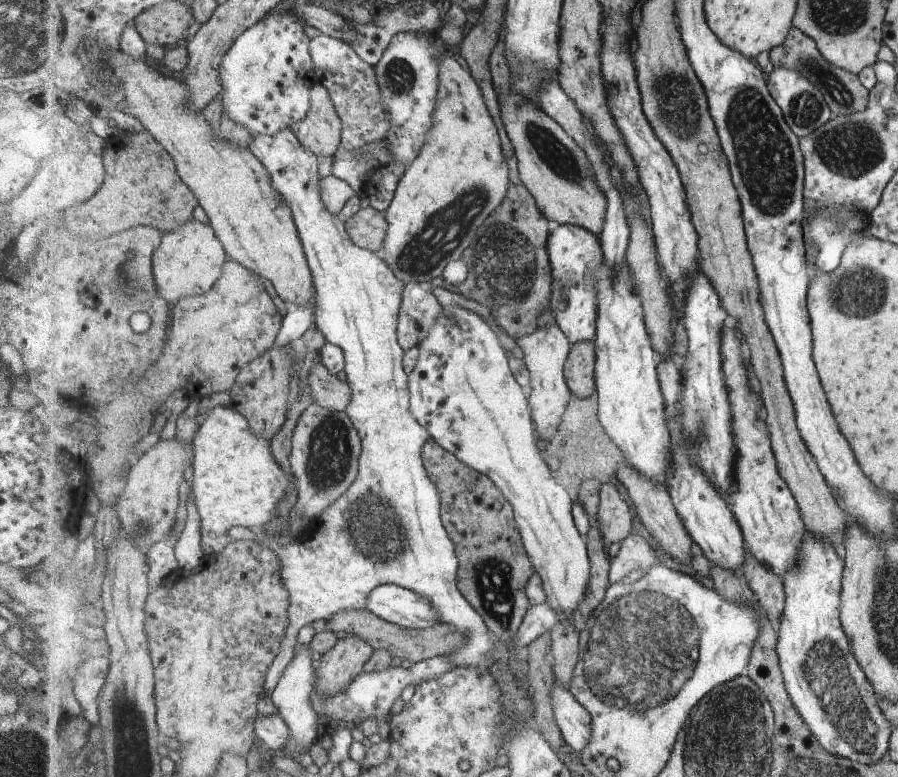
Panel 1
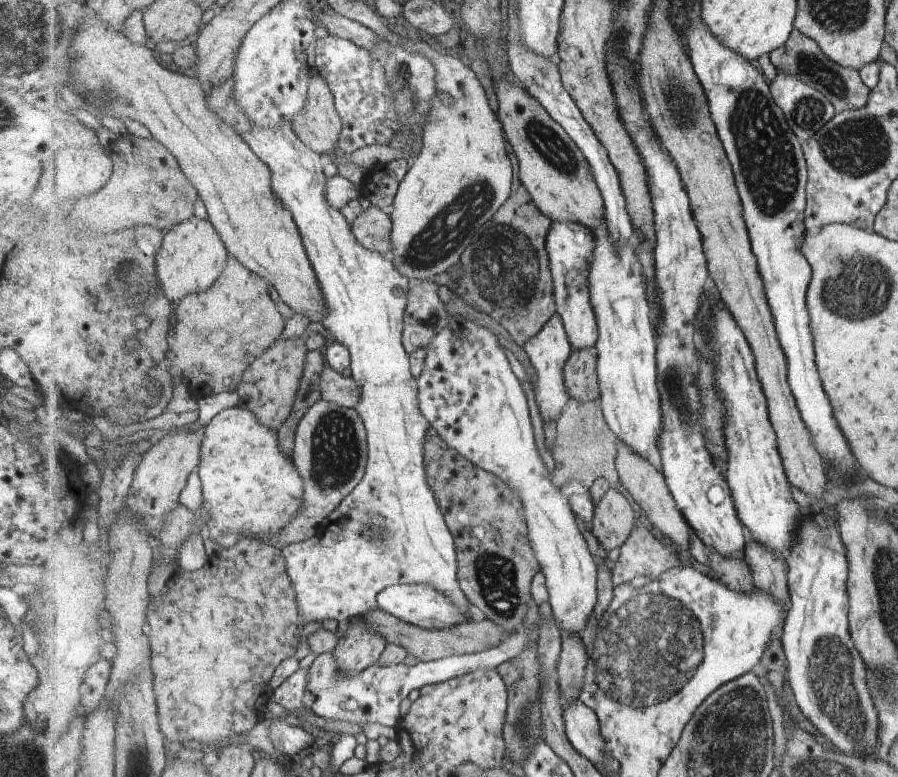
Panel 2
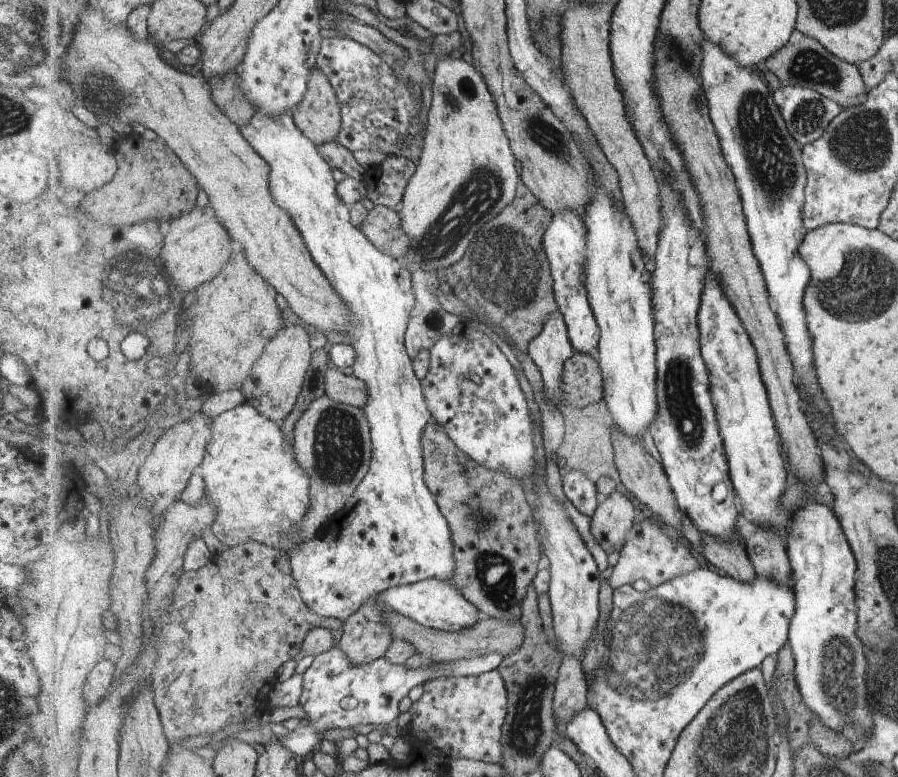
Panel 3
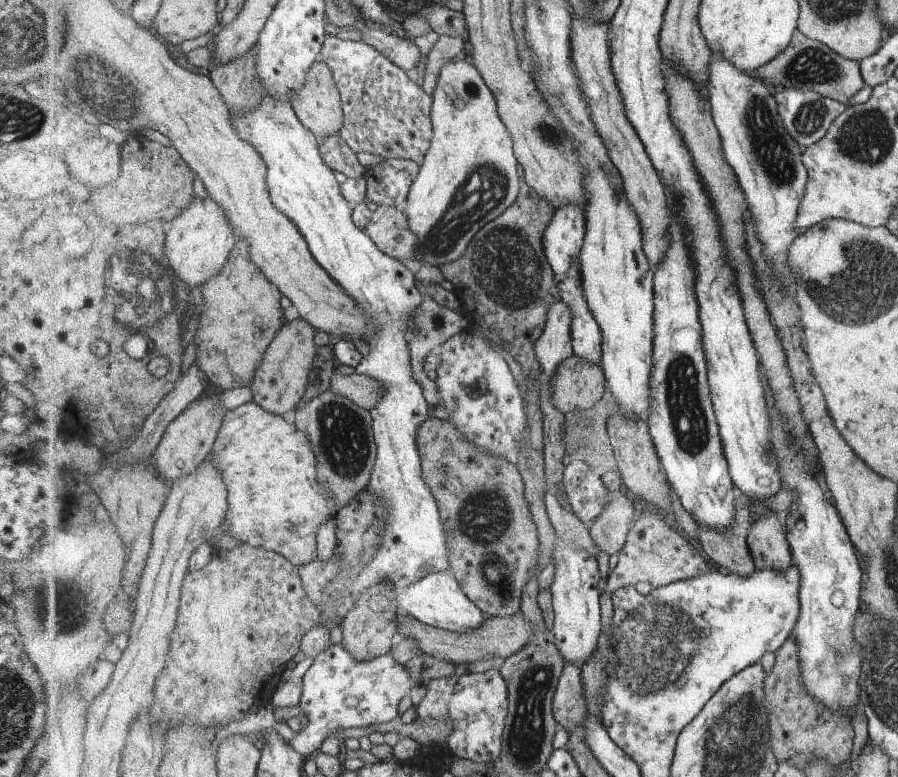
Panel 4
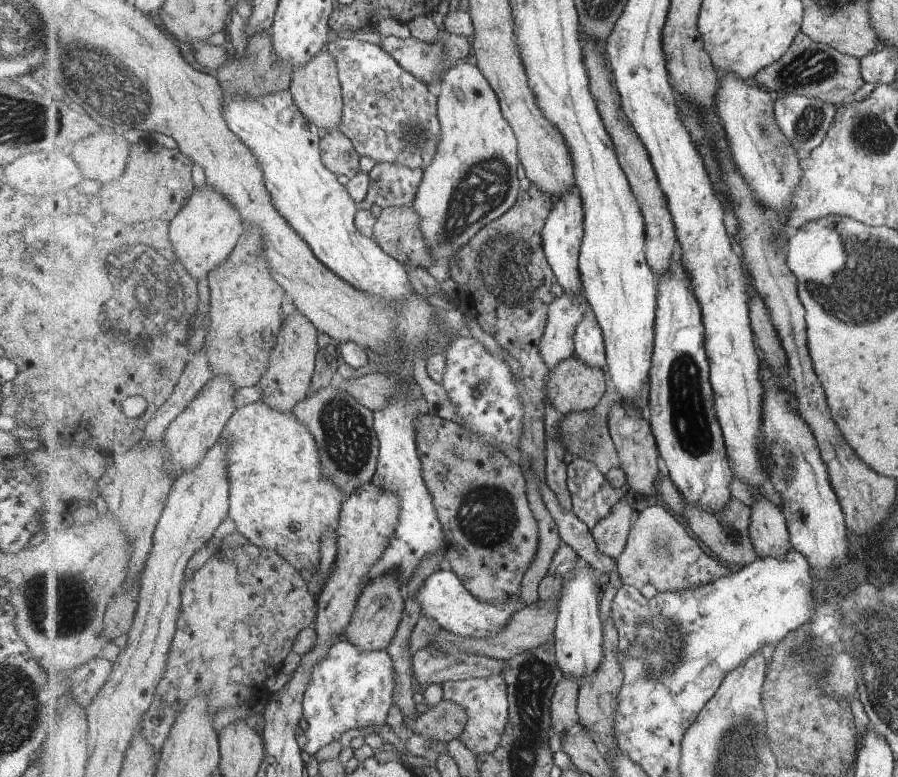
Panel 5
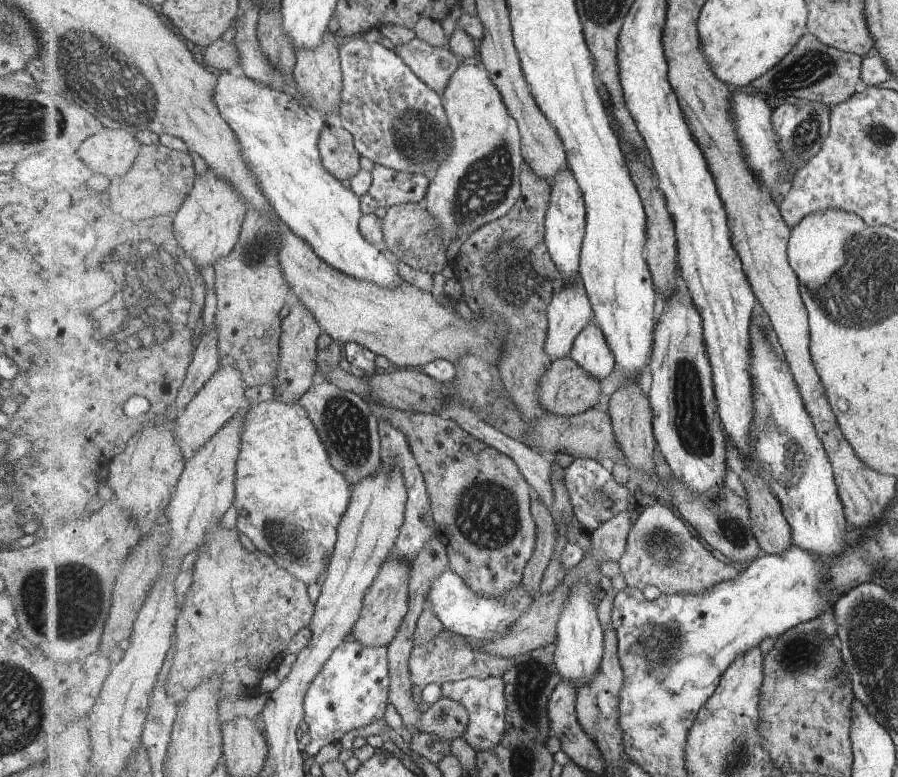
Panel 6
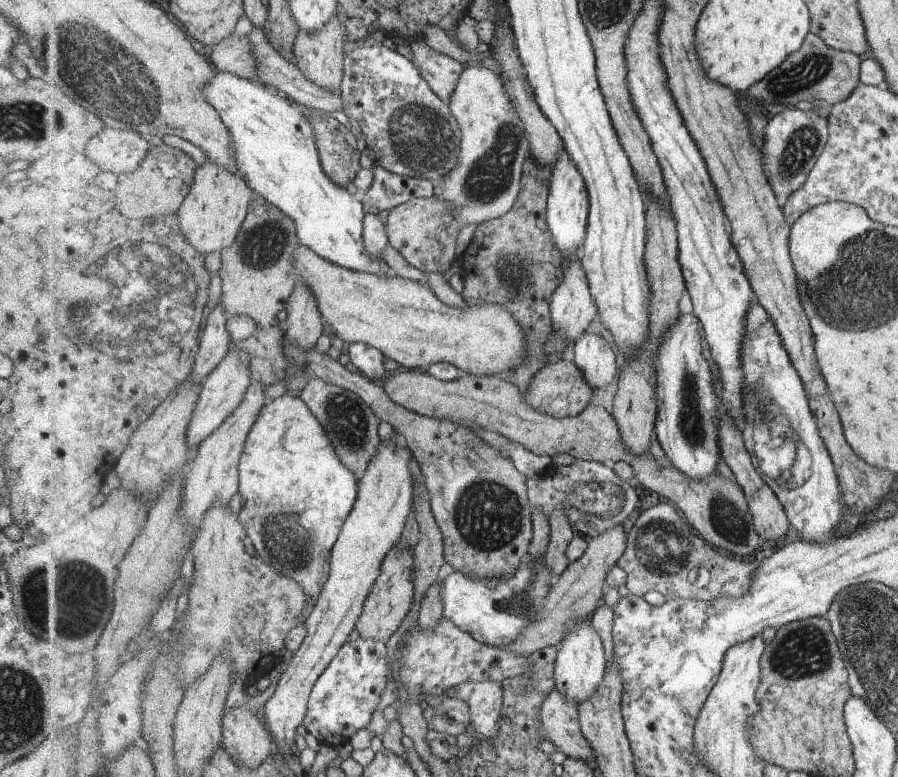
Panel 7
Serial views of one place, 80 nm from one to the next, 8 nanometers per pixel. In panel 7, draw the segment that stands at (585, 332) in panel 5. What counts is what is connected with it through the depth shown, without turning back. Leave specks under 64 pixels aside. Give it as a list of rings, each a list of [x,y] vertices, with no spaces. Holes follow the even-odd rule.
[[[583,334],[575,342],[575,364],[587,382],[599,395],[617,378],[617,358],[607,340],[593,334]]]

